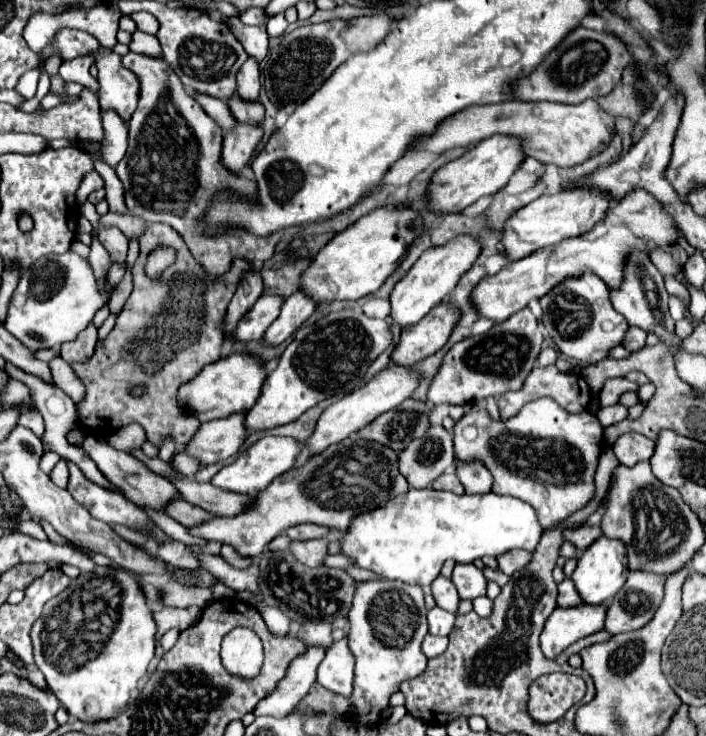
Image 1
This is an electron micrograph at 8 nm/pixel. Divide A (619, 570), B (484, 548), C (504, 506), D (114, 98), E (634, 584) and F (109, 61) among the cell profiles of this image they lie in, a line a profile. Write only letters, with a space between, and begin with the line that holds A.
A
B C
D F
E

